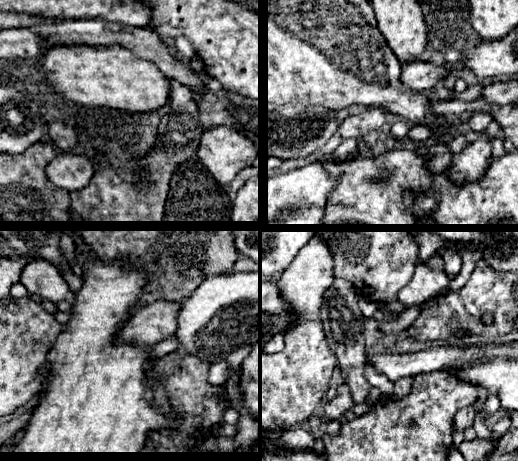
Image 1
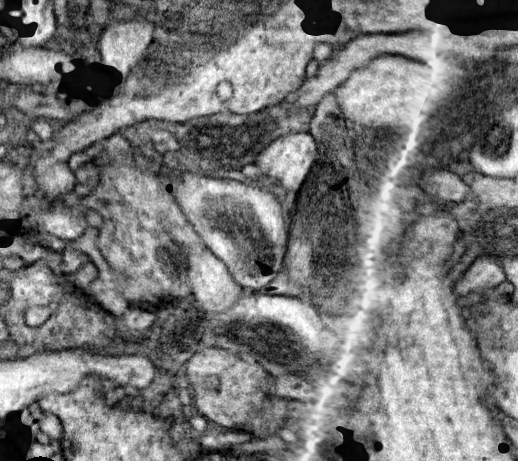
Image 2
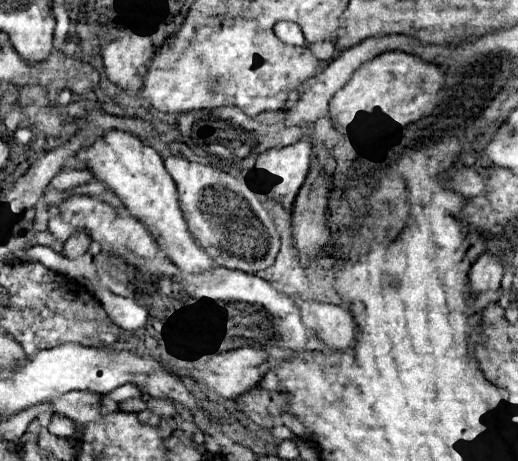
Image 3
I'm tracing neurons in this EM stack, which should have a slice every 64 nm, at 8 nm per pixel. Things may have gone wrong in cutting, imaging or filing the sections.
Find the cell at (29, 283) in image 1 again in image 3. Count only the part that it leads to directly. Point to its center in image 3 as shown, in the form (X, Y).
(487, 274)

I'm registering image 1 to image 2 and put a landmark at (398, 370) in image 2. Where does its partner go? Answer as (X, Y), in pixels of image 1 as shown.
(125, 366)

